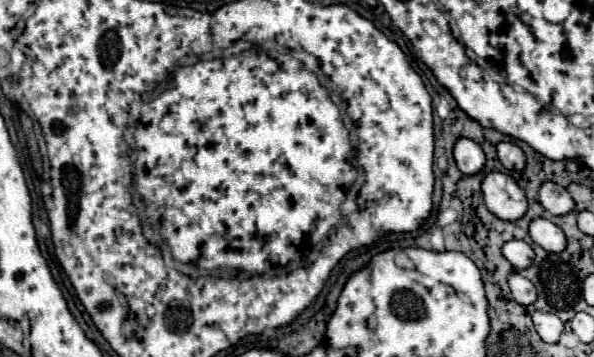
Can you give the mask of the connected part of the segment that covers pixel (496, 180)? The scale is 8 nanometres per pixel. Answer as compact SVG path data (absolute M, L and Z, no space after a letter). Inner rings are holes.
M490 171L484 175L482 179L482 195L484 195L484 203L486 207L500 219L504 221L516 221L526 213L526 199L512 199L506 191L506 183L508 183L508 175L498 173L498 171Z

